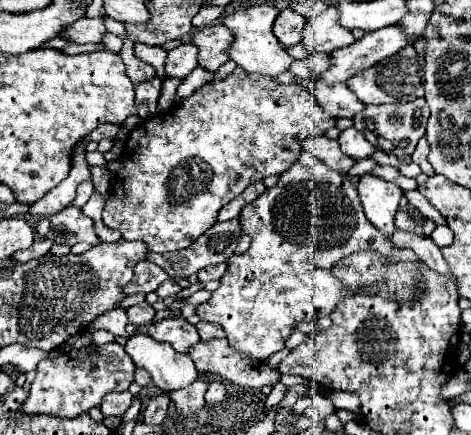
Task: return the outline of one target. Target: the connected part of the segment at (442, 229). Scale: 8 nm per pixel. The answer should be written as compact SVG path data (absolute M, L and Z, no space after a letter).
M437 225L435 231L431 233L431 239L438 247L451 245L454 240L454 235L447 225Z

